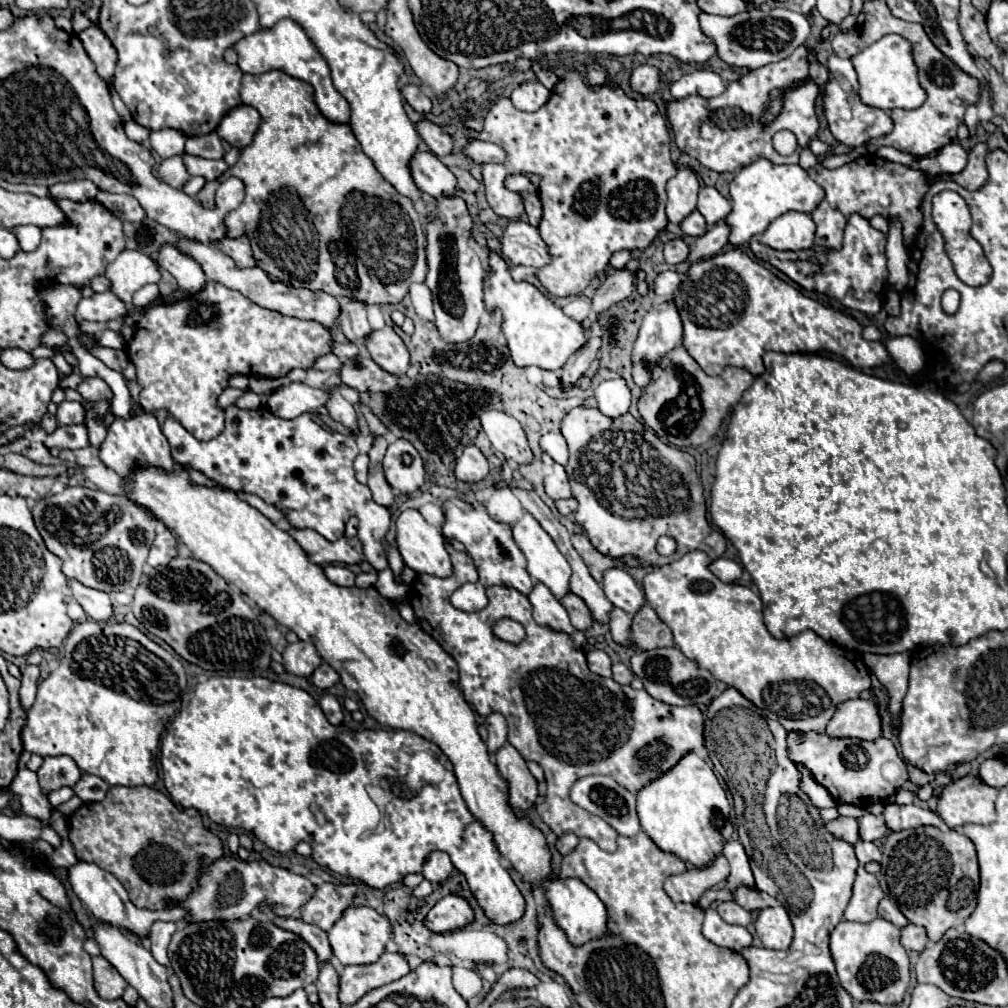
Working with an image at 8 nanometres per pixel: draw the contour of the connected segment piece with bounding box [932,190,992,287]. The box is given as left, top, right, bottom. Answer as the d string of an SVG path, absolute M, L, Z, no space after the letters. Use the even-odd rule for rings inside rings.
M950 190L936 194L932 200L932 218L934 218L934 224L940 224L940 234L944 236L944 250L954 264L957 277L973 287L988 283L992 276L992 268L982 252L982 246L970 236L972 218L964 198L960 198L960 194L950 192ZM974 270L978 270L978 272L974 272Z

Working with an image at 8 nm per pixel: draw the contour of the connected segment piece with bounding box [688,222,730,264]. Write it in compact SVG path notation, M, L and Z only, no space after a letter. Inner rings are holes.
M718 222L714 226L708 228L708 232L700 238L696 238L696 242L690 246L690 254L688 254L688 262L698 262L702 258L708 256L716 256L718 252L722 252L728 244L728 234L730 228L726 222Z

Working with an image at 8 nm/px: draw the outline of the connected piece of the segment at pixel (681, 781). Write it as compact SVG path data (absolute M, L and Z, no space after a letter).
M694 752L688 754L688 758L682 758L668 774L664 774L664 778L658 778L652 786L640 790L638 816L642 830L660 850L670 852L696 868L708 866L736 830L732 824L732 806L724 788L710 766Z

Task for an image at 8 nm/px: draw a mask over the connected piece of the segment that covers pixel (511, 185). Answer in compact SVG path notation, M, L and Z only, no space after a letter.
M506 178L506 188L516 190L516 192L538 192L538 188L528 180L528 178Z

